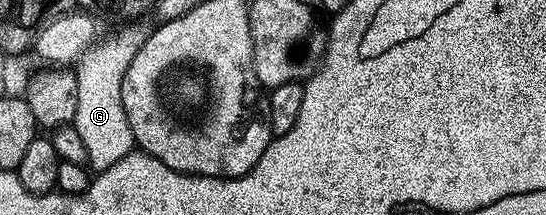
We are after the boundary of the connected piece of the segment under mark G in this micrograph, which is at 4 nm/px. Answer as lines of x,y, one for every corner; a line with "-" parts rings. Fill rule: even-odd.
131,26
113,38
92,45
77,63
74,71
77,80
77,112
73,125
77,136
81,136
81,141
85,144
92,171
113,168
117,160
125,160
125,156
136,149
133,128
129,128
129,116
125,116
121,88
125,72
129,72
129,64
133,64
133,56
137,56
137,52
145,44
148,33
148,27

